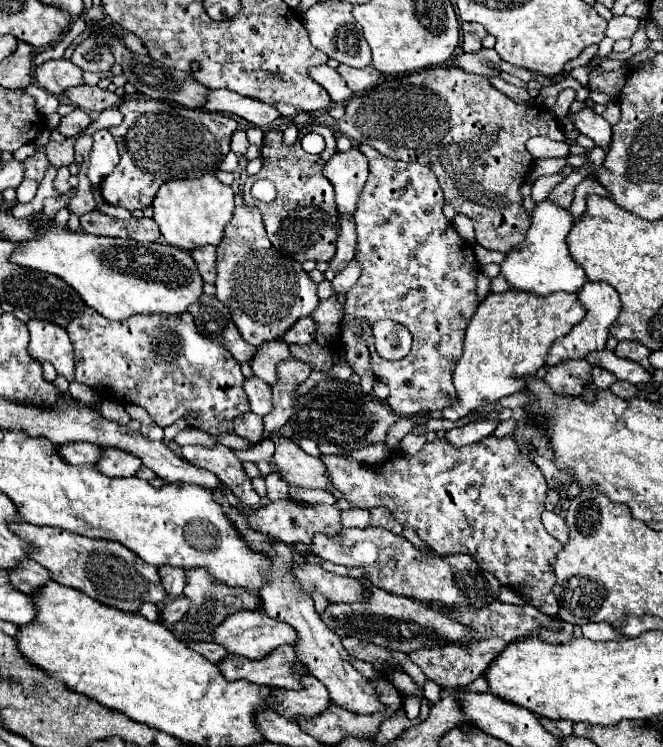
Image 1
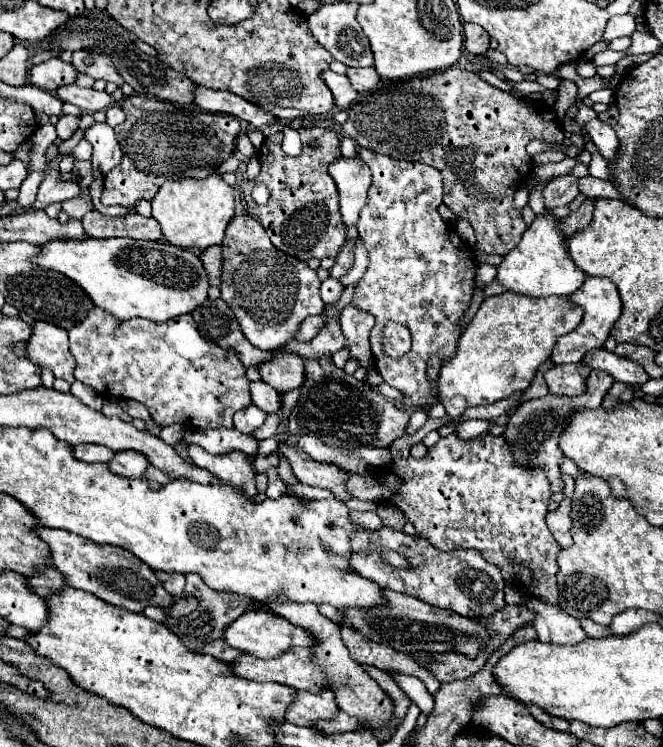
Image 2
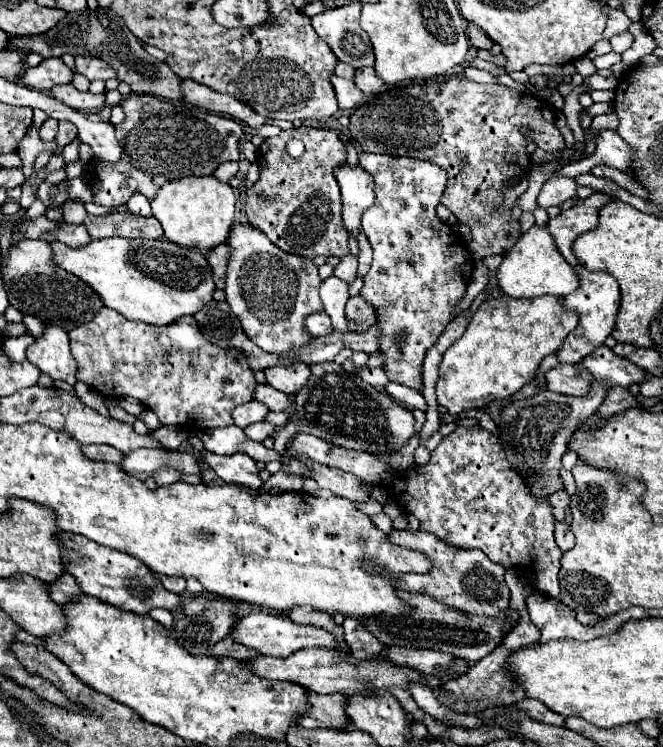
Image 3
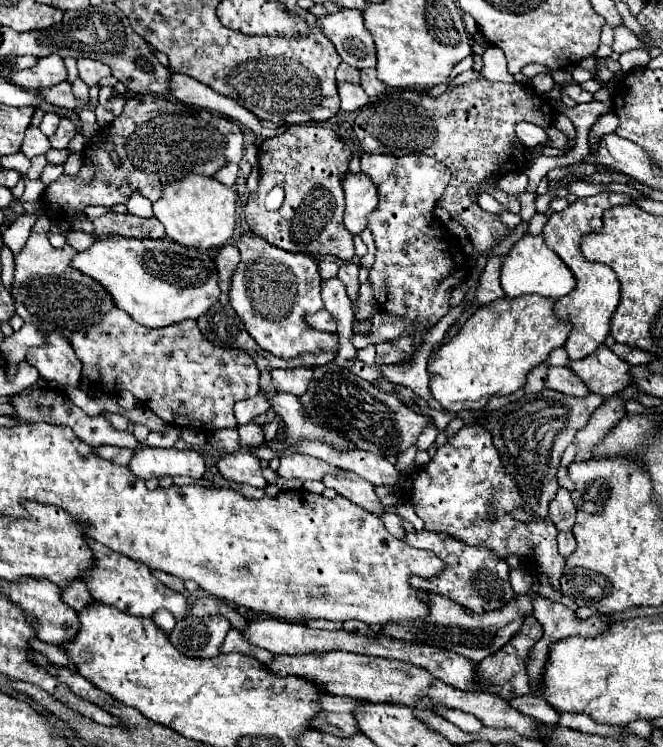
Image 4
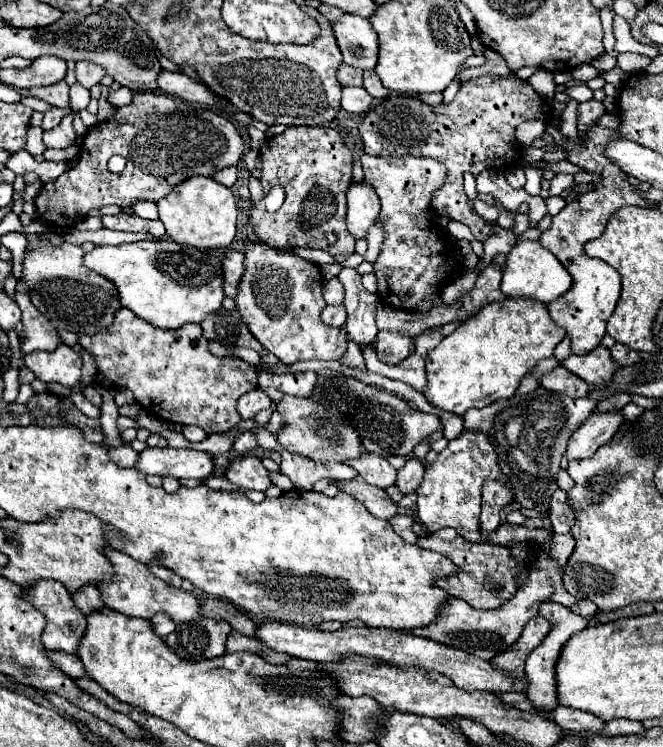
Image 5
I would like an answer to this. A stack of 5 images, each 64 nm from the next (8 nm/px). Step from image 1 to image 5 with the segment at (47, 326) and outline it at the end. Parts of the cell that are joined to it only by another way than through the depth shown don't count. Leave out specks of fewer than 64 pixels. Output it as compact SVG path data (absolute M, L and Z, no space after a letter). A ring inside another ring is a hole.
M62 344L54 352L30 352L24 356L24 366L34 372L42 382L58 382L74 388L82 378L82 358L80 354Z

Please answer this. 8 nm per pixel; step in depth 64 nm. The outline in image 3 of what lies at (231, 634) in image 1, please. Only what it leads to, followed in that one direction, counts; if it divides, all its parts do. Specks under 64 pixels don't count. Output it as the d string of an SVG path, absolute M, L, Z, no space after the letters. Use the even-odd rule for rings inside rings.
M250 612L248 616L242 616L236 622L232 636L236 638L236 642L250 646L264 656L282 656L282 658L304 648L340 648L342 646L342 642L338 642L336 636L330 634L328 630L302 626L302 624L292 622L288 616L278 616L278 614L268 614L268 612Z

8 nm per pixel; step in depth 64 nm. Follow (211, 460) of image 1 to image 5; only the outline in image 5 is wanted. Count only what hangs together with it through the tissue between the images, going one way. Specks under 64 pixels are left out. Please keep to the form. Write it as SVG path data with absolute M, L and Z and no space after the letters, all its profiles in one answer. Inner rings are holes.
M246 456L246 458L236 458L232 460L226 478L240 486L242 490L262 490L266 492L272 486L270 472L264 468L262 460L256 456Z

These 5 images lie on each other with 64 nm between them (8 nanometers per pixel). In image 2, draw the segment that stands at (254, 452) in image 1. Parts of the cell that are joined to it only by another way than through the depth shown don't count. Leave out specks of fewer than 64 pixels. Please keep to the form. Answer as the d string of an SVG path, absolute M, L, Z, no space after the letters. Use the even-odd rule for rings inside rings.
M271 437L266 440L259 441L258 455L266 457L275 453L277 449L277 445L278 445L278 441L275 437Z

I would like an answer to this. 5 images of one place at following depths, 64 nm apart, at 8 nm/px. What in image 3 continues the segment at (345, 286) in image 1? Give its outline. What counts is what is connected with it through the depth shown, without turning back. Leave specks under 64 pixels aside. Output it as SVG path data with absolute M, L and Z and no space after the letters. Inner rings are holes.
M364 232L358 234L358 246L360 246L360 254L358 254L358 276L364 276L370 270L370 264L372 264L372 246L370 246L368 236Z

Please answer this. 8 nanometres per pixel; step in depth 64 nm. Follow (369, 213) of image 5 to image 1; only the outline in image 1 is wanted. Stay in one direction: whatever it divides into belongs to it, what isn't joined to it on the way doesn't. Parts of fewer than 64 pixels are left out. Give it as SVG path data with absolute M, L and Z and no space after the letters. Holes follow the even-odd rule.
M358 148L348 152L336 152L324 166L326 178L334 184L338 212L346 218L354 218L358 198L368 180L368 162Z

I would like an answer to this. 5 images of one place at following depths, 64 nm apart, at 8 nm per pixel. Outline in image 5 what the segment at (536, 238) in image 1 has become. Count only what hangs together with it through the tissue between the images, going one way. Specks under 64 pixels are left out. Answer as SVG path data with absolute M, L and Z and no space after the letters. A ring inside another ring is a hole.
M522 240L514 244L514 248L506 256L506 266L502 272L504 272L504 278L502 278L500 290L506 296L532 298L544 304L550 304L558 296L562 296L572 284L568 270L558 262L558 258L552 256L552 252L546 250L540 242L532 242L532 240Z

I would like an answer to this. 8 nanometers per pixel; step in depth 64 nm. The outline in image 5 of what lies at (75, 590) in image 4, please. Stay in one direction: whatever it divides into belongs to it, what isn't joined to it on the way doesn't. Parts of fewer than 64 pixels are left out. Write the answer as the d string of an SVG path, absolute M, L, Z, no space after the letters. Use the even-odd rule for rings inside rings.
M84 586L84 590L78 590L74 596L76 606L80 606L80 610L90 616L94 612L102 612L106 608L104 600L102 600L102 592L98 590L98 586Z

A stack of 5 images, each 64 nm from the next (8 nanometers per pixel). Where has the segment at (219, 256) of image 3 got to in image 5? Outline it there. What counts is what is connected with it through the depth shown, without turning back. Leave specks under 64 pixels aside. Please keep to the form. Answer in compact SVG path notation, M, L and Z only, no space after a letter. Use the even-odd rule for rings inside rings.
M228 250L224 258L224 294L236 298L238 286L244 274L244 254L236 250Z

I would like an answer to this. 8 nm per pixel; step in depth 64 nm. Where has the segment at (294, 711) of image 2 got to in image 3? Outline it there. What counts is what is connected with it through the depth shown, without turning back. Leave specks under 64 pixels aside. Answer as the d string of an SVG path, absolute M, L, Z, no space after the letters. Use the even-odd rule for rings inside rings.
M310 694L312 710L300 718L304 728L328 728L328 730L352 730L350 718L346 714L348 698L342 694Z

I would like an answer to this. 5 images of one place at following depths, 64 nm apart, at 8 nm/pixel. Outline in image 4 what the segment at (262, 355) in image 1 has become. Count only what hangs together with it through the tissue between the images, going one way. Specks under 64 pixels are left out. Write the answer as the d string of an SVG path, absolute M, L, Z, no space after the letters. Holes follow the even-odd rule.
M300 366L292 370L272 370L272 382L278 392L288 392L294 396L302 396L312 382L312 368Z

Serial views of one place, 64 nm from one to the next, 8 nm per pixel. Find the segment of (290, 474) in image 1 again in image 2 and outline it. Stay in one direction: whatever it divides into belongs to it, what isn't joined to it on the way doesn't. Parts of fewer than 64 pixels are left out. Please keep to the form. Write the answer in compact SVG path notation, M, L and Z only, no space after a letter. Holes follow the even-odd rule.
M280 444L282 454L290 460L294 474L302 484L310 484L316 488L328 488L338 500L350 500L350 492L346 488L348 474L332 464L320 464L314 462L308 454L304 454L298 446Z

